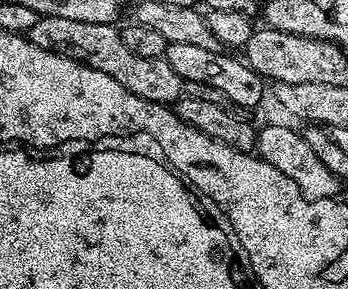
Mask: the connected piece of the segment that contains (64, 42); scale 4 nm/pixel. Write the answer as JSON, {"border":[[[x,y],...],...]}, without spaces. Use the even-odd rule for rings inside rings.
{"border":[[[50,24],[46,30],[47,40],[45,39],[45,41],[51,47],[62,52],[73,52],[79,59],[84,60],[86,65],[95,66],[100,72],[112,75],[121,86],[128,88],[136,96],[147,98],[149,102],[163,104],[177,103],[178,99],[183,97],[184,79],[178,75],[176,68],[172,68],[172,64],[168,64],[165,57],[136,56],[123,44],[121,33],[113,25],[92,26],[86,24],[81,29],[62,28],[66,30],[57,30],[54,26],[57,25]],[[78,30],[82,30],[82,34]]]}

